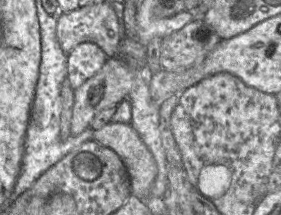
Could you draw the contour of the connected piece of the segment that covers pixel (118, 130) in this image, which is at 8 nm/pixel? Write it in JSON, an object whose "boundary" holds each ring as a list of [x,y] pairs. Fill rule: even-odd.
{"boundary":[[[109,122],[94,131],[93,139],[116,152],[130,177],[131,193],[146,199],[157,175],[156,161],[130,123]]]}

